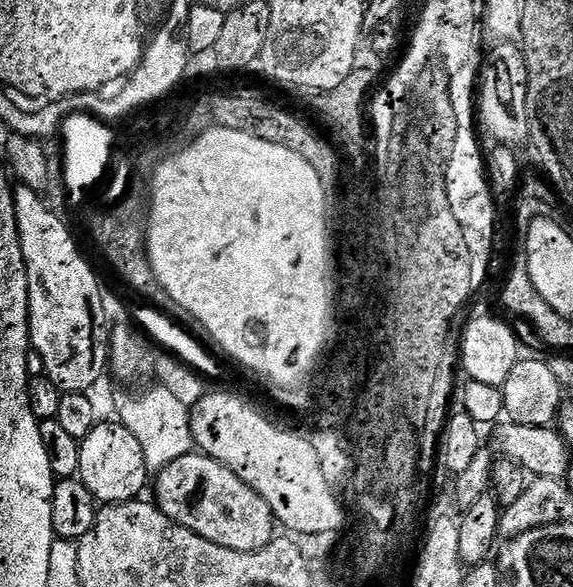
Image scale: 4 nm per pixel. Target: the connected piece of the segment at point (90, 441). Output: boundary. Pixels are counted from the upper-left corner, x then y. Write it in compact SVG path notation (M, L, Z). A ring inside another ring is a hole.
M118 421L96 422L86 437L78 444L80 483L93 493L93 497L103 505L130 503L138 500L147 487L149 470L139 441Z

